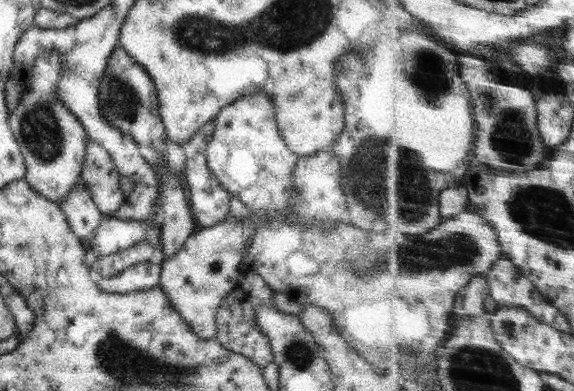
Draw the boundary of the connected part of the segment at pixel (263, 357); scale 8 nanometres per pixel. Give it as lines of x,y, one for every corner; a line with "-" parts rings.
238,286
228,296
224,297
220,308
216,311
216,326
217,333
215,337
223,347
239,355
246,356
247,359
254,361
256,365
262,368
274,362
270,337
266,333
262,333
262,329
258,327
254,305
249,302
247,293

